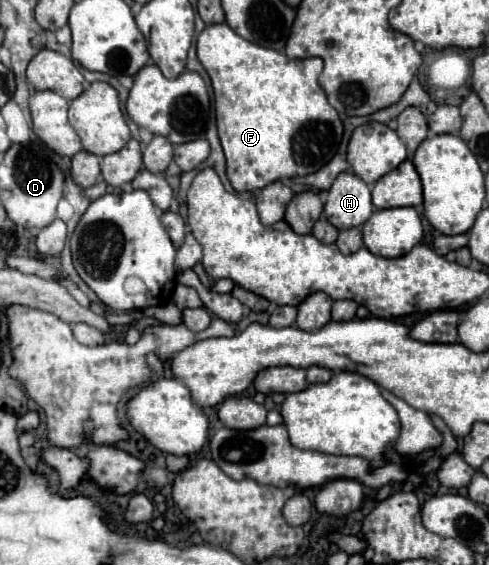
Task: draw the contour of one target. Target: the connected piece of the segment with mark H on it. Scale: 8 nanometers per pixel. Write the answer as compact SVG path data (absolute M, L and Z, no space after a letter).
M353 172L339 174L329 188L325 202L327 220L339 230L347 230L361 226L371 216L371 212L373 204L369 186Z

